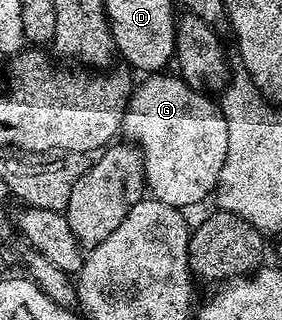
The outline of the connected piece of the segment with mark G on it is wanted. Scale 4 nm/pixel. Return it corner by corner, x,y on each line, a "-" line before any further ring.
169,73
152,74
134,88
121,131
139,148
152,198
187,209
216,188
227,155
227,124
214,98
188,86
180,76
165,74

